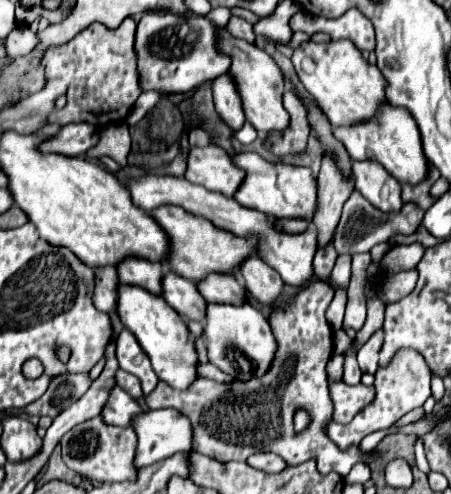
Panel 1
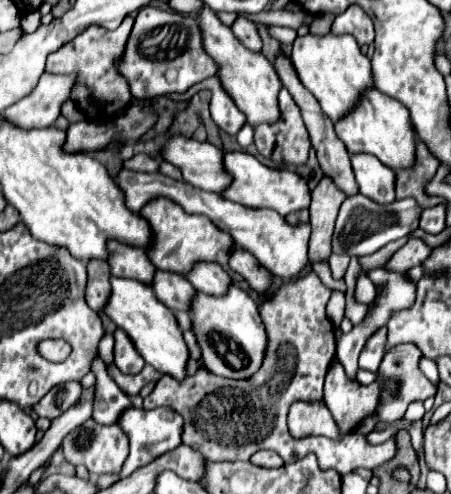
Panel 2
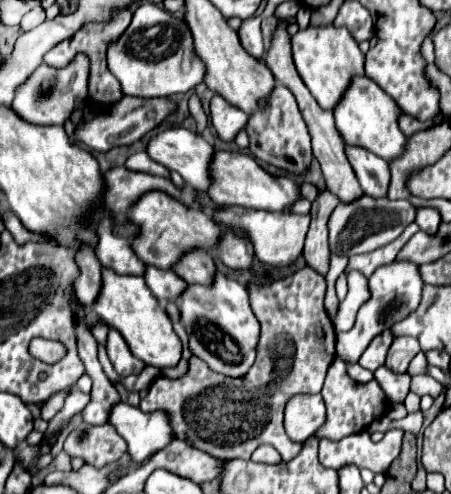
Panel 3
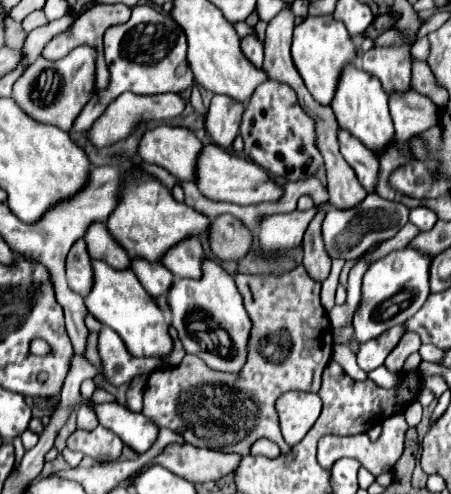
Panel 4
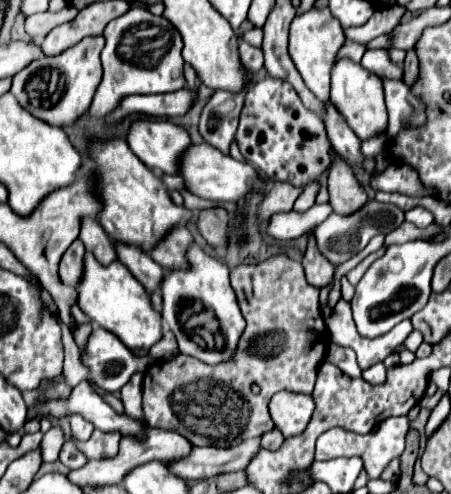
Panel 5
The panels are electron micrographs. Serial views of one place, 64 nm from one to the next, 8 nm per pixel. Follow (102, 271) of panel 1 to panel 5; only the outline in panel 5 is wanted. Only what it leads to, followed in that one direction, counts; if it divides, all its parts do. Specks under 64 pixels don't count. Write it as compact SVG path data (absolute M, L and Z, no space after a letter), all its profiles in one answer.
M74 240L66 250L60 264L60 280L68 286L78 286L84 276L84 244L82 240Z

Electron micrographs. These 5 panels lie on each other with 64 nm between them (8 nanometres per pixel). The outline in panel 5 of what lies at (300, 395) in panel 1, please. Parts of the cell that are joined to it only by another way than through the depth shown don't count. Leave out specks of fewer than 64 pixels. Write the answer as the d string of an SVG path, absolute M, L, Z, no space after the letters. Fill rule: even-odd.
M272 256L256 266L230 270L230 282L246 318L236 364L208 366L180 354L170 362L152 364L144 374L146 424L180 432L192 446L230 448L274 430L268 412L270 398L280 390L312 394L330 342L318 302L320 290L308 284L300 262L288 256ZM252 384L260 386L258 394L252 392ZM392 416L392 418L388 418L380 424L376 434L344 432L342 428L328 430L316 442L316 460L326 462L326 460L332 460L332 458L340 458L340 456L358 456L358 458L362 458L368 476L370 478L380 478L384 468L404 452L404 438L406 438L408 428L410 428L410 424L408 424L406 416Z

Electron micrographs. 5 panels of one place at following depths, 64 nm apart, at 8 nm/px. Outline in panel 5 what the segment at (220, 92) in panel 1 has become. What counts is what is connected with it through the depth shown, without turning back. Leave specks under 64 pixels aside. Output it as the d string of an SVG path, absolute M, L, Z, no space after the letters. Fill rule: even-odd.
M214 92L200 116L200 134L204 140L220 152L228 154L228 148L236 136L240 110L242 96L232 96L232 92ZM212 124L216 130L210 130Z

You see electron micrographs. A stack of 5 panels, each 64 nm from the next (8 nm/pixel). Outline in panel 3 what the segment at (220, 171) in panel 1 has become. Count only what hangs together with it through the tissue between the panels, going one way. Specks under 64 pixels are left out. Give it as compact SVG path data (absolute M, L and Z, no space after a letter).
M170 128L158 136L154 136L148 144L148 150L152 160L164 164L168 170L176 170L184 182L192 188L196 188L198 192L208 192L210 184L212 184L212 176L210 176L210 166L212 166L212 158L214 158L214 146L208 144L202 136L186 130L186 128Z

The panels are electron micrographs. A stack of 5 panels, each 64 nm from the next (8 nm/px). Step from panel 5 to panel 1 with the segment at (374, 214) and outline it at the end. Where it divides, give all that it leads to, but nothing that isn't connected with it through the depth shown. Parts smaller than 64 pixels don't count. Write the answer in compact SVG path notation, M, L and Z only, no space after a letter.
M354 190L350 200L344 204L344 212L340 218L340 224L336 228L336 252L338 254L358 254L358 252L368 252L372 246L380 244L380 242L388 242L392 234L402 232L402 234L410 234L414 232L420 222L424 218L424 210L420 210L416 204L404 204L404 216L400 216L400 220L388 220L388 216L384 216L380 210L372 208L372 204L368 204L368 200L364 200L364 196Z

